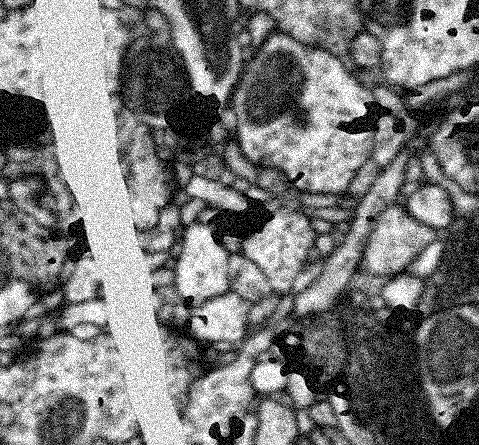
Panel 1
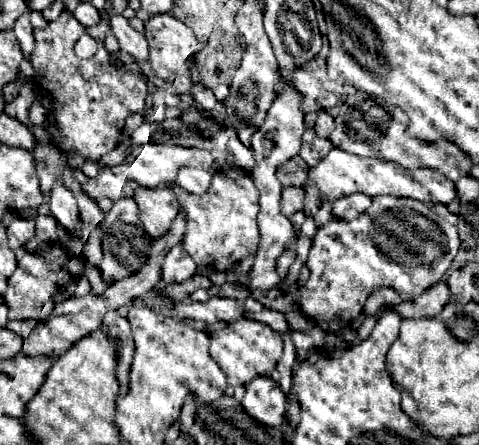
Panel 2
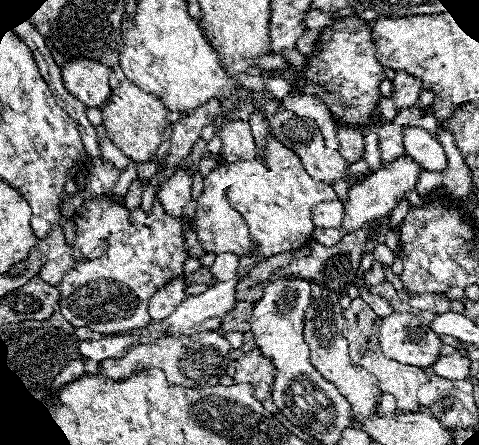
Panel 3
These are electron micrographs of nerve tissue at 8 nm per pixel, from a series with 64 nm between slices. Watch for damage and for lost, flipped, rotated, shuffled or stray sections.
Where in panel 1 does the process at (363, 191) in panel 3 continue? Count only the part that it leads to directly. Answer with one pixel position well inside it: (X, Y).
(202, 272)

